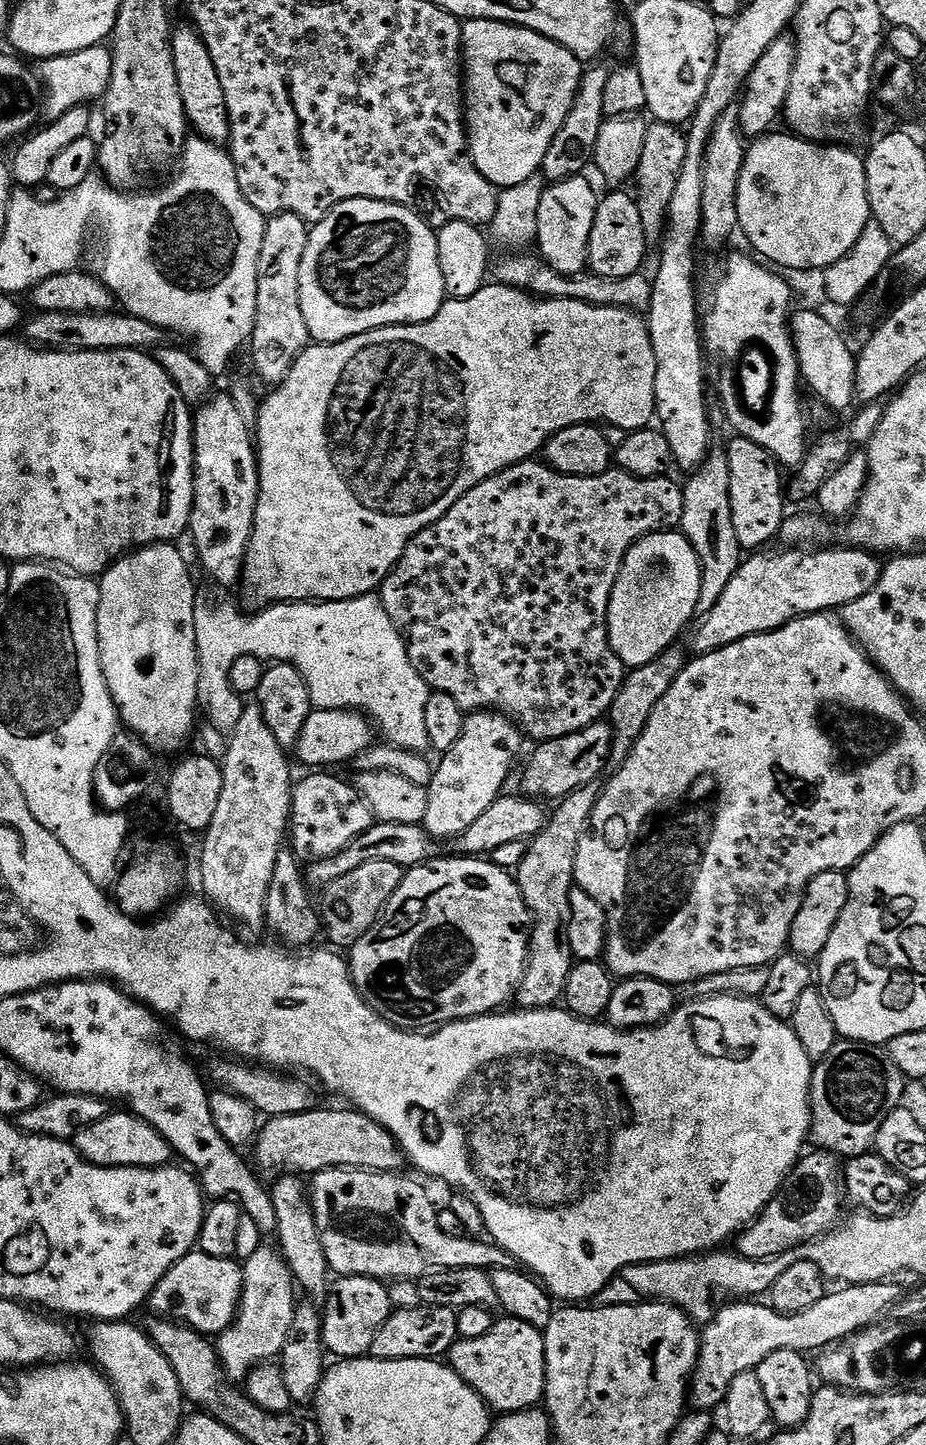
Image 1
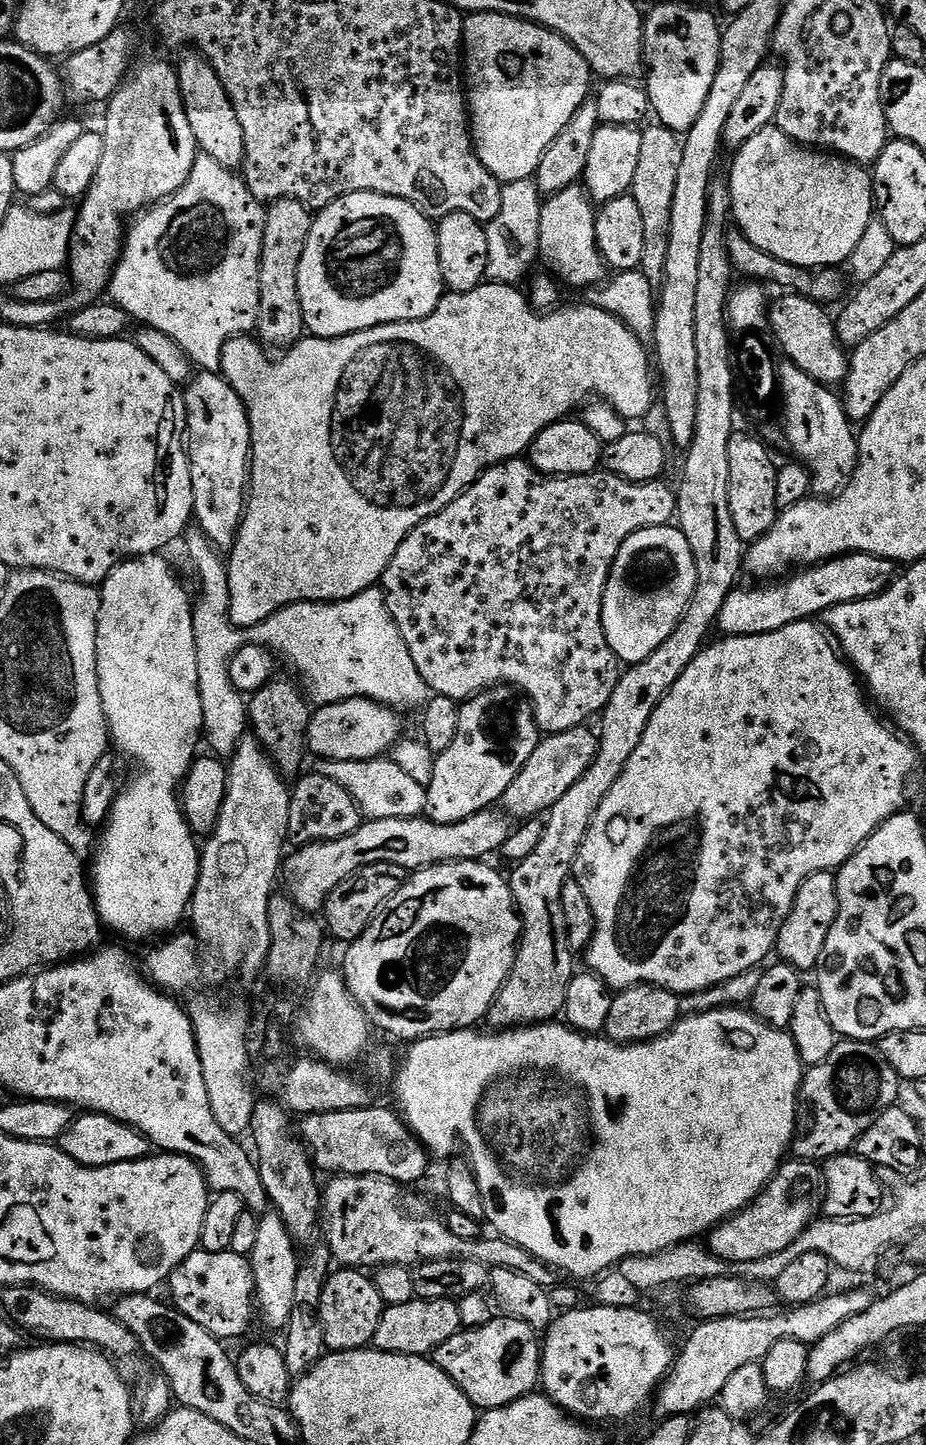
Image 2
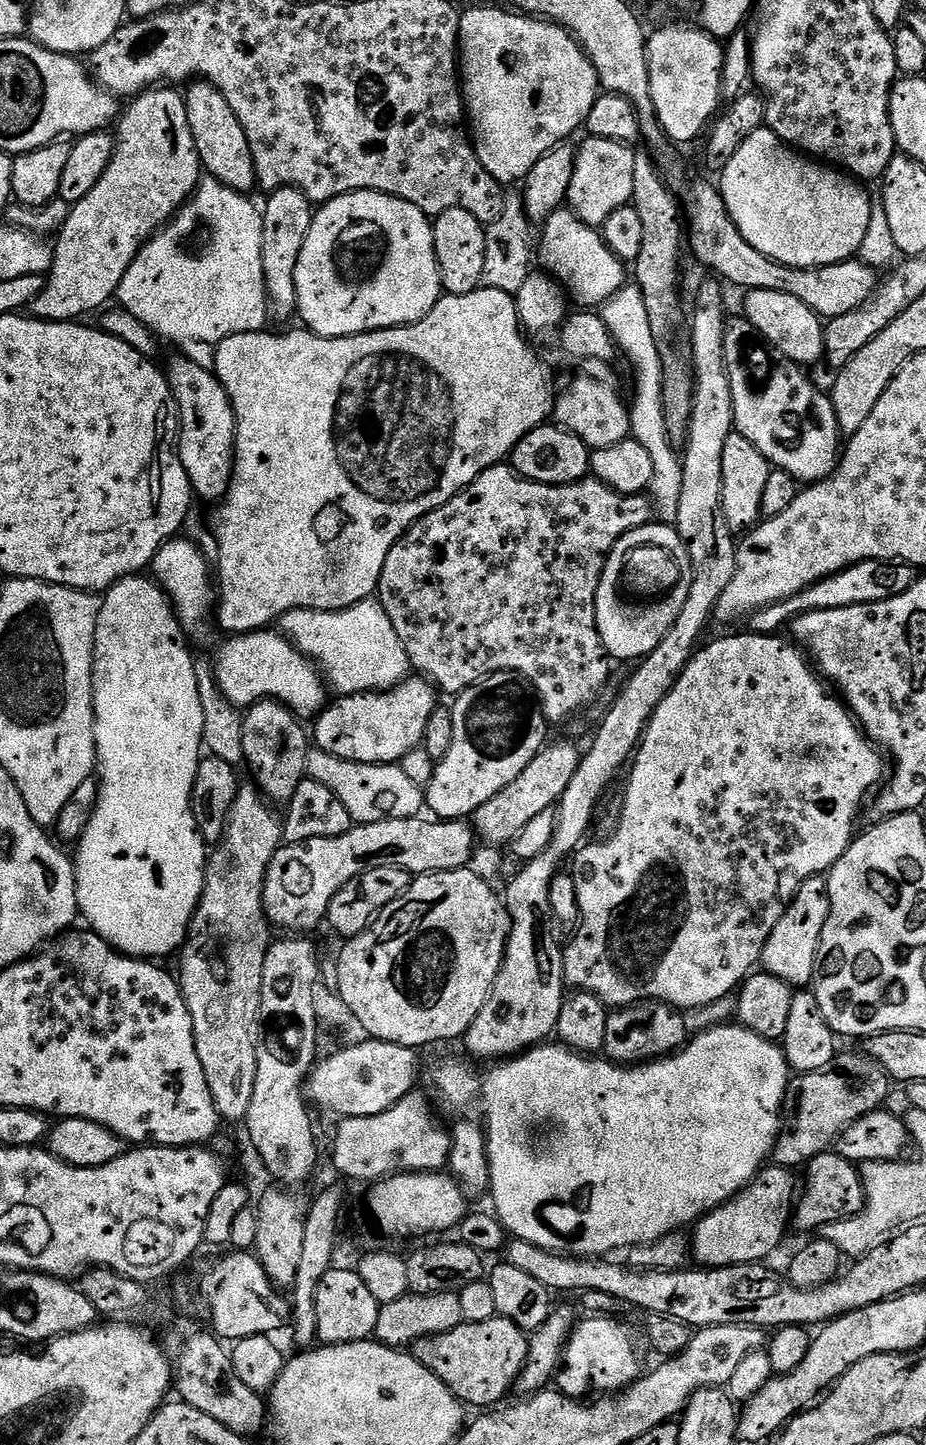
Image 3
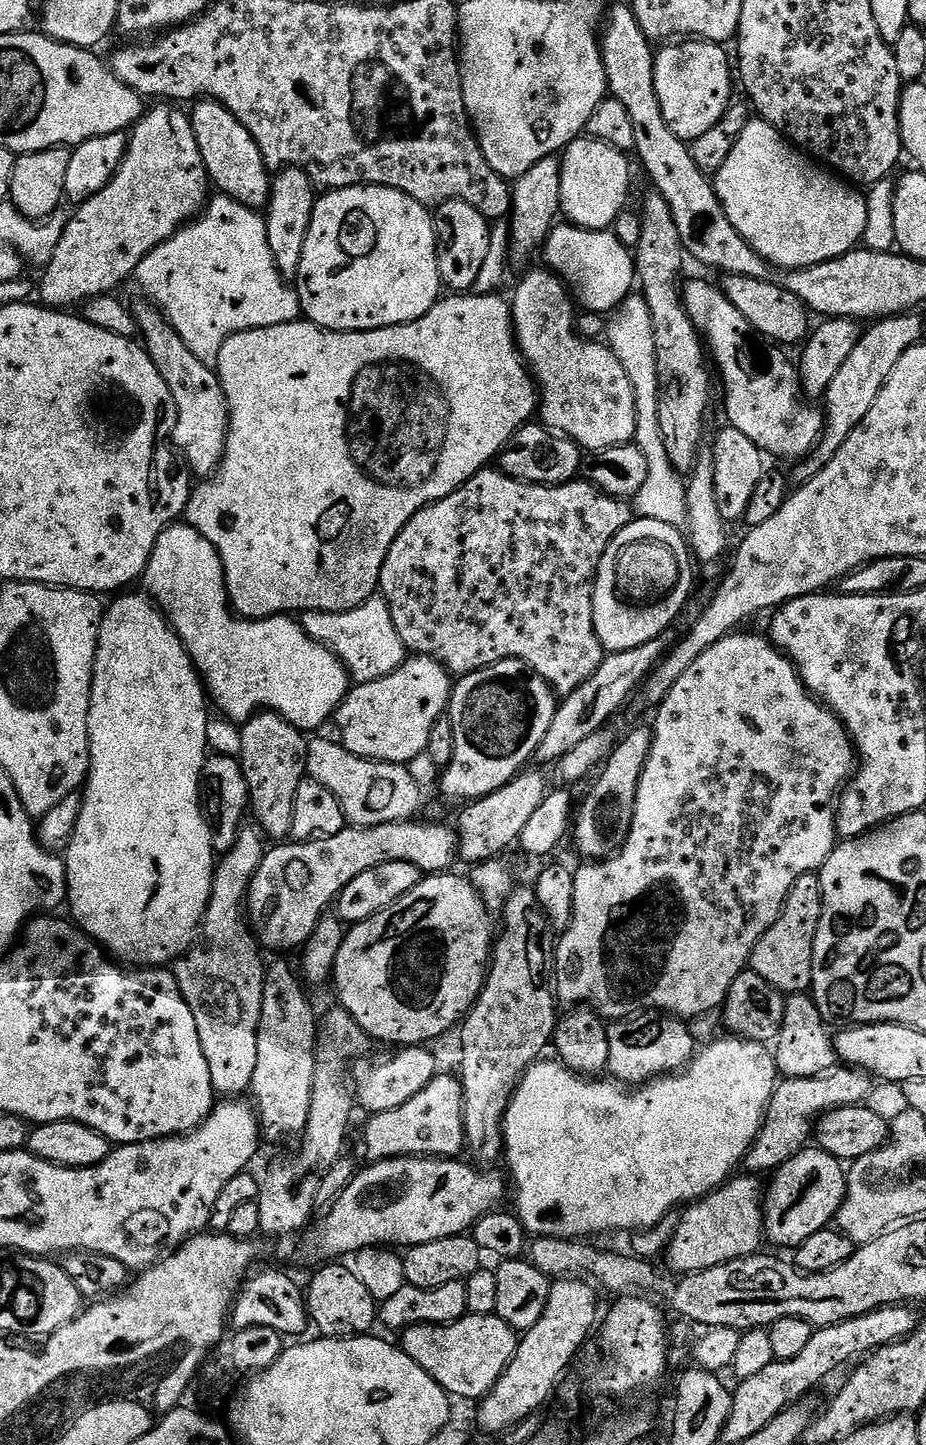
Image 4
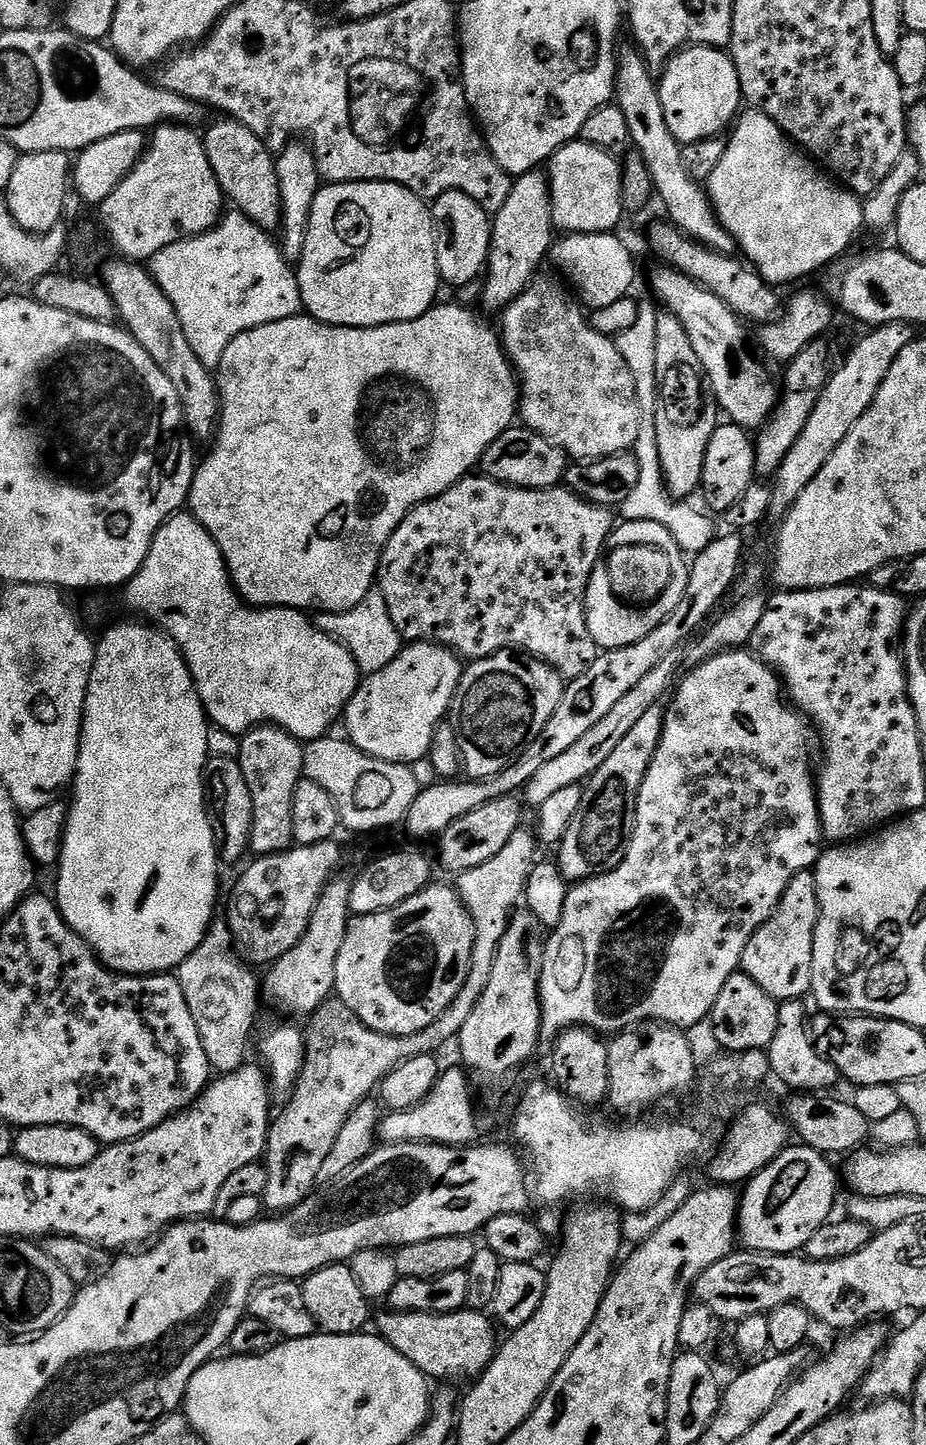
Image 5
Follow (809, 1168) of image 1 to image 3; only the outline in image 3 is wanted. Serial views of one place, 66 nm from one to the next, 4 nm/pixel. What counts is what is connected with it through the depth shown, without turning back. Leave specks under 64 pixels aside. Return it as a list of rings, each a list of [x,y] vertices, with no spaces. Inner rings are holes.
[[[765,1166],[732,1200],[701,1216],[690,1232],[691,1259],[708,1268],[767,1261],[767,1256],[784,1240],[784,1223],[789,1223],[790,1209],[798,1196],[796,1175],[791,1168]]]

